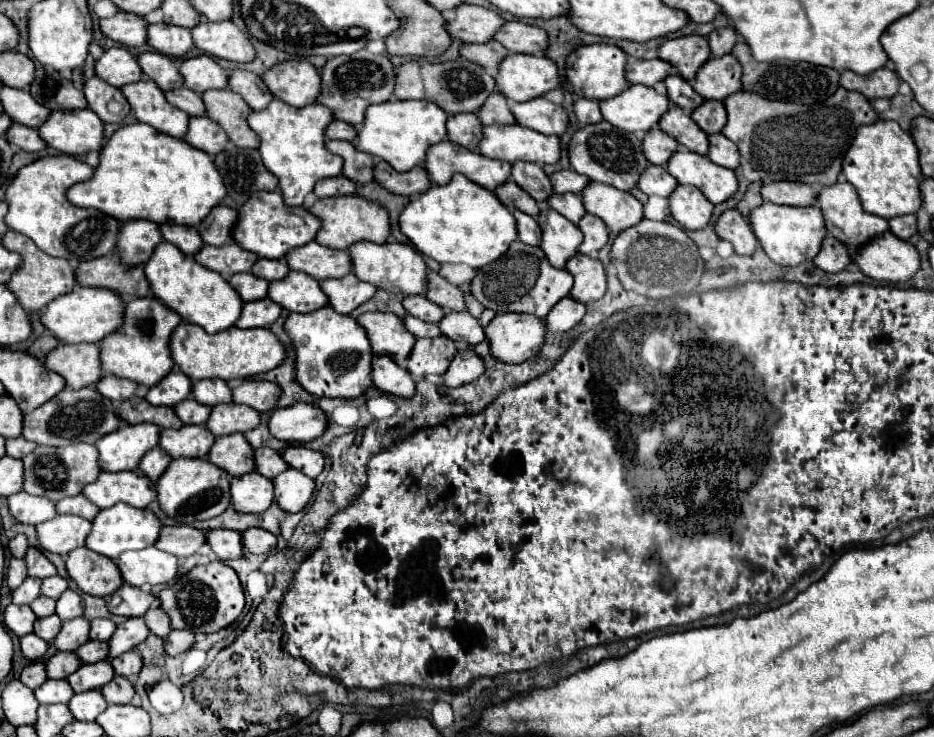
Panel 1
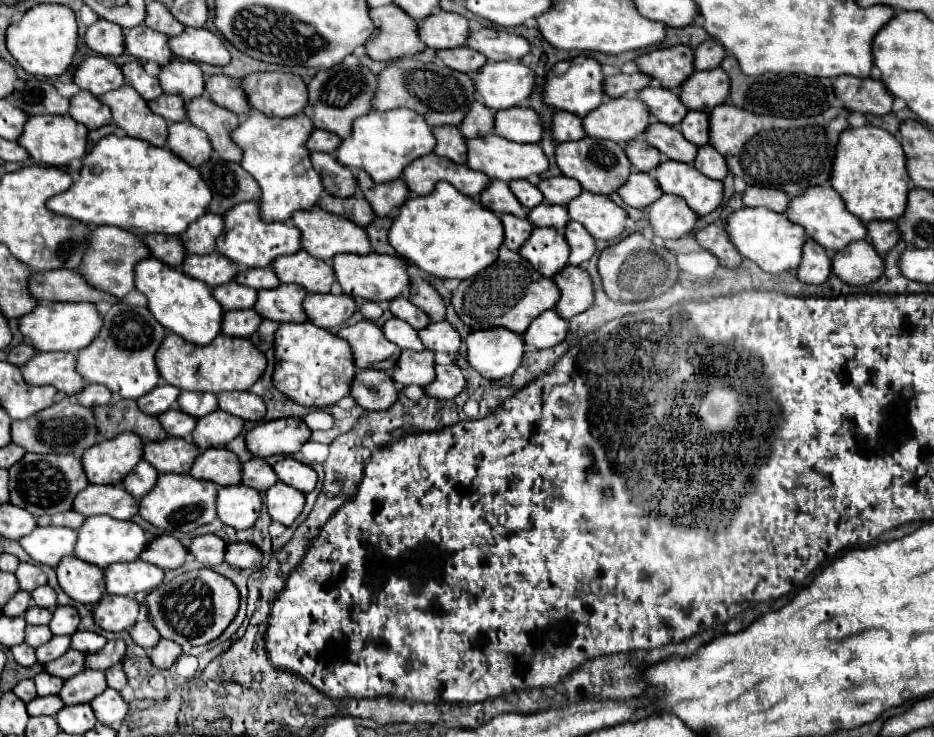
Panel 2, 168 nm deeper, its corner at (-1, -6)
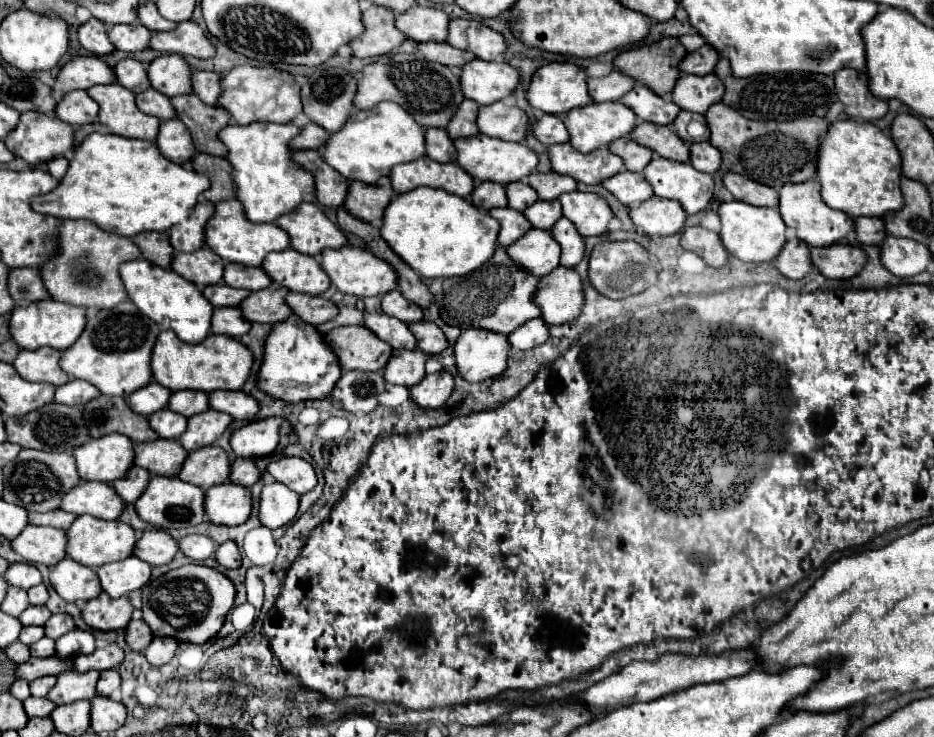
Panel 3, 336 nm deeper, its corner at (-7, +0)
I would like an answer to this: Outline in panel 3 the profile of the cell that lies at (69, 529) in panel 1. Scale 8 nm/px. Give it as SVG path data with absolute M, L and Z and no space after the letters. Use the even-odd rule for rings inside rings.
M26 526L14 540L10 540L12 550L18 552L28 564L44 564L52 568L58 564L66 552L64 530L52 526Z

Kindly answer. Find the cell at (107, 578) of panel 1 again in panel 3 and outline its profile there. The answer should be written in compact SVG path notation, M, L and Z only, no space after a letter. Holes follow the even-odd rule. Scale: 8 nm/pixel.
M70 558L60 560L50 570L50 582L60 598L74 604L84 604L102 592L96 572Z

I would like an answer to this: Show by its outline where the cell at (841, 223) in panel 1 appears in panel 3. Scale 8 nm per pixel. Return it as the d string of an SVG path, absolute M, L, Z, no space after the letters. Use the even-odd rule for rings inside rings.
M816 180L800 182L800 184L784 184L780 190L780 204L778 212L784 224L796 230L796 236L806 242L808 246L830 246L842 238L846 238L854 230L854 220L844 212L828 208L820 198L820 184Z

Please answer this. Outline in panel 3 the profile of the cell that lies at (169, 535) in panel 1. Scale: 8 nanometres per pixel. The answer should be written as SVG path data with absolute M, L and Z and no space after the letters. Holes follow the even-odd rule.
M150 530L140 536L134 544L134 556L148 562L150 566L170 564L178 552L178 542L164 530Z

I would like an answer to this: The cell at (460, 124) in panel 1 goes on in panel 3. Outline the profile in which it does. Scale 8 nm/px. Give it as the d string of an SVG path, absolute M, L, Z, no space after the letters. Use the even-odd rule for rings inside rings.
M426 128L424 130L424 140L426 140L426 156L436 162L454 162L456 160L456 150L454 142L448 138L446 130L442 128Z

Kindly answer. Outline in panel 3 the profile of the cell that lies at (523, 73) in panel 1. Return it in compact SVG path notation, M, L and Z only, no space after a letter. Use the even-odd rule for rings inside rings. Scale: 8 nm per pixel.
M474 58L460 72L462 94L476 104L494 104L510 96L520 80L520 72L504 62L486 62Z

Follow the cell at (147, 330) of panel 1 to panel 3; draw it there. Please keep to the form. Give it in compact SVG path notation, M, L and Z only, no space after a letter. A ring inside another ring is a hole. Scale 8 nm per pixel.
M130 300L110 308L100 310L96 316L86 320L84 332L80 338L62 352L60 368L78 380L86 380L94 384L106 396L122 396L128 398L138 388L152 382L150 372L150 352L154 340L158 338L158 324L150 318L142 316Z

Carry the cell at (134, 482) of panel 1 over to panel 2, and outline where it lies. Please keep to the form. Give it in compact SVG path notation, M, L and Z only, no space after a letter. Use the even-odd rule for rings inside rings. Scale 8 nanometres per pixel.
M90 484L74 498L72 510L84 516L108 514L118 520L132 520L138 514L138 500L120 484Z

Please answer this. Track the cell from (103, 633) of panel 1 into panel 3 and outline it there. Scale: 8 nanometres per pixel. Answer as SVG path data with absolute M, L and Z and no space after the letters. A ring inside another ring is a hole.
M72 630L66 636L56 640L56 652L54 656L58 656L60 660L70 660L72 656L78 654L90 654L96 648L96 640L92 632L86 630Z

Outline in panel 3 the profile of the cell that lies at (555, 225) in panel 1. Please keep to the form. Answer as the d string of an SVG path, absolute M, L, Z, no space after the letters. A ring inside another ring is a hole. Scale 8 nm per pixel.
M532 228L520 240L506 248L508 256L532 276L546 276L550 274L560 260L560 248L546 230Z

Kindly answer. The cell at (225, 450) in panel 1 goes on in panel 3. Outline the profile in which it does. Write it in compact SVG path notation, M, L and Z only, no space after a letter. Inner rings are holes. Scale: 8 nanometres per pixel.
M206 446L202 450L190 452L182 464L182 472L178 474L180 480L198 484L202 490L226 482L228 476L230 476L230 462L226 452L218 446Z

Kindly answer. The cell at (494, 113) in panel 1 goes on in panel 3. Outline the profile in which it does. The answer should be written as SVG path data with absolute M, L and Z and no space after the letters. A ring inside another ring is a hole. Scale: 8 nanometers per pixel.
M462 100L462 104L458 106L458 112L454 112L454 116L450 118L450 124L446 126L448 136L452 140L458 140L458 138L478 134L476 114L478 114L478 104L474 104L472 100Z

